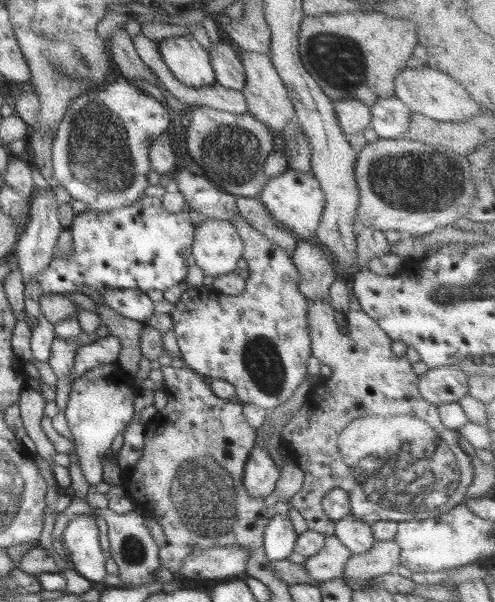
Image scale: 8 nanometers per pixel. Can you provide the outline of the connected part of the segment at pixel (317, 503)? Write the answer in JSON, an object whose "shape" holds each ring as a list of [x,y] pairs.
{"shape":[[[350,294],[349,311],[345,313],[345,317],[349,322],[348,334],[345,336],[340,333],[340,325],[335,321],[336,309],[334,304],[325,303],[324,301],[308,301],[308,332],[310,335],[310,343],[312,343],[312,355],[319,360],[320,363],[332,369],[332,376],[323,379],[318,385],[313,386],[313,389],[308,394],[305,403],[298,410],[298,413],[288,421],[283,427],[280,434],[280,442],[285,445],[288,455],[294,459],[294,462],[304,471],[304,483],[299,492],[291,498],[292,506],[306,520],[310,531],[321,532],[326,535],[335,534],[335,523],[329,519],[322,507],[322,500],[330,490],[340,488],[350,495],[350,512],[352,516],[359,518],[366,524],[374,524],[380,521],[409,521],[416,518],[438,517],[443,512],[448,512],[454,506],[466,500],[466,490],[472,484],[472,479],[475,475],[473,458],[460,447],[458,440],[460,434],[454,430],[448,429],[439,418],[438,407],[427,402],[417,388],[419,376],[416,376],[412,370],[412,364],[405,356],[396,356],[391,350],[391,338],[378,326],[378,323],[370,318],[360,306],[358,299]]]}

